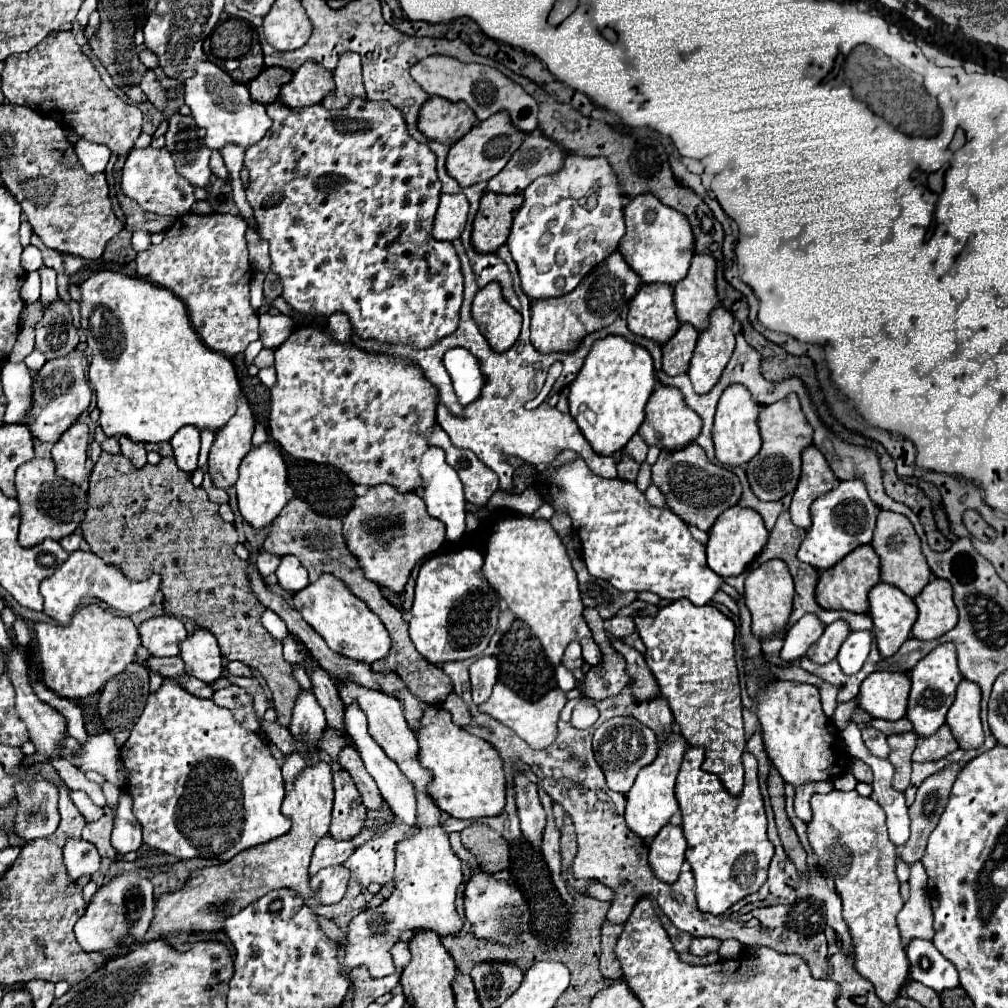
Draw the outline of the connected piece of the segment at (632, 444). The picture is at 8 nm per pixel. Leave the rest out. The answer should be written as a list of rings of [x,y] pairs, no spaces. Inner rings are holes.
[[[634,434],[634,436],[630,438],[630,442],[626,444],[624,452],[628,452],[628,454],[630,454],[634,460],[638,460],[638,462],[642,464],[642,462],[644,462],[644,458],[646,458],[648,446],[646,446],[646,442],[640,438],[640,434]]]

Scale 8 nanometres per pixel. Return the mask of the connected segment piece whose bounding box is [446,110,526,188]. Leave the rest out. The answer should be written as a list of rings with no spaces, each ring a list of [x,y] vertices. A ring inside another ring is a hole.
[[[496,112],[492,114],[488,120],[478,122],[464,138],[460,138],[448,152],[448,160],[446,160],[446,170],[450,176],[456,178],[456,182],[460,182],[460,186],[474,186],[478,182],[488,182],[490,178],[494,178],[512,158],[512,154],[520,148],[520,144],[524,142],[524,132],[518,130],[512,122],[508,112]]]

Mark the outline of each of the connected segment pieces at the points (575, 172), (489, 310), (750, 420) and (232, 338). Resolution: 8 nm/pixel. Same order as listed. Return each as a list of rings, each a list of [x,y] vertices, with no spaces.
[[[570,154],[564,162],[564,168],[558,174],[542,176],[532,182],[524,192],[524,204],[514,214],[514,224],[508,238],[510,254],[520,272],[520,284],[528,298],[556,298],[572,292],[580,280],[600,264],[610,252],[618,248],[620,238],[624,236],[624,194],[618,186],[618,180],[606,158],[594,156],[584,158]]]
[[[488,282],[478,290],[472,318],[494,352],[506,352],[518,340],[522,316],[504,300],[498,282]]]
[[[730,384],[722,392],[720,402],[718,402],[718,410],[716,410],[714,428],[712,428],[716,458],[722,464],[740,466],[758,454],[758,450],[762,446],[760,428],[758,428],[758,412],[760,412],[760,404],[754,402],[750,392],[742,384]]]
[[[182,214],[182,220],[178,218],[170,230],[164,232],[164,240],[158,246],[150,246],[144,252],[138,252],[136,258],[136,272],[150,282],[168,288],[174,292],[190,310],[190,322],[198,336],[206,342],[208,348],[222,352],[226,356],[236,356],[246,350],[246,346],[254,340],[258,340],[258,314],[250,306],[250,262],[248,262],[248,250],[246,250],[246,232],[248,224],[242,216],[234,214]]]

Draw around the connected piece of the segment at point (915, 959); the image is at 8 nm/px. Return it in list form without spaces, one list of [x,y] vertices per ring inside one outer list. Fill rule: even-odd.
[[[914,938],[906,946],[906,956],[910,962],[910,978],[922,982],[924,986],[942,992],[946,988],[958,986],[956,968],[934,948],[930,940]]]

